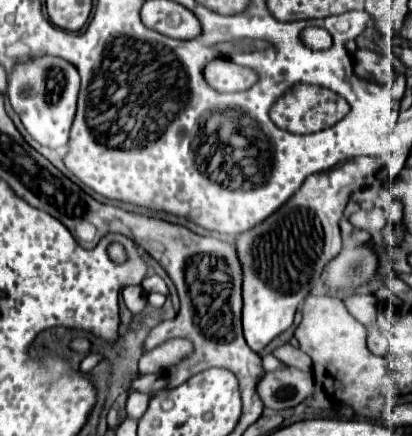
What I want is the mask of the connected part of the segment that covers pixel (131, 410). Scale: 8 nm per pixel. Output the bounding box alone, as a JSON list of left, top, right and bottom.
[126,392,148,420]

